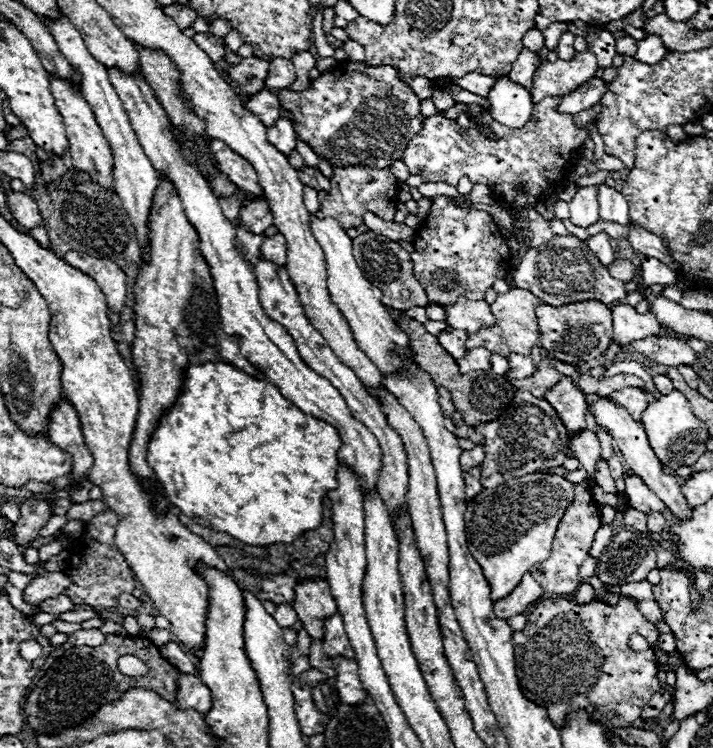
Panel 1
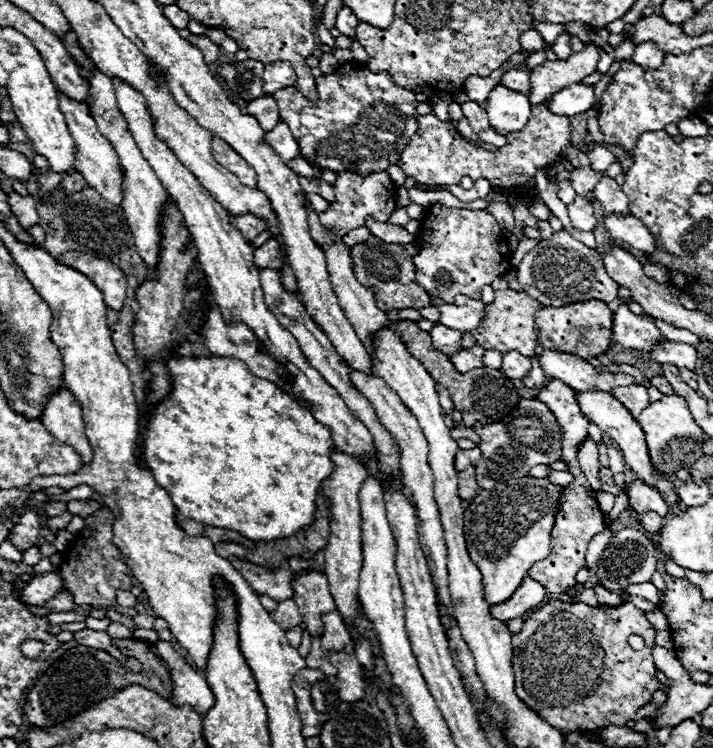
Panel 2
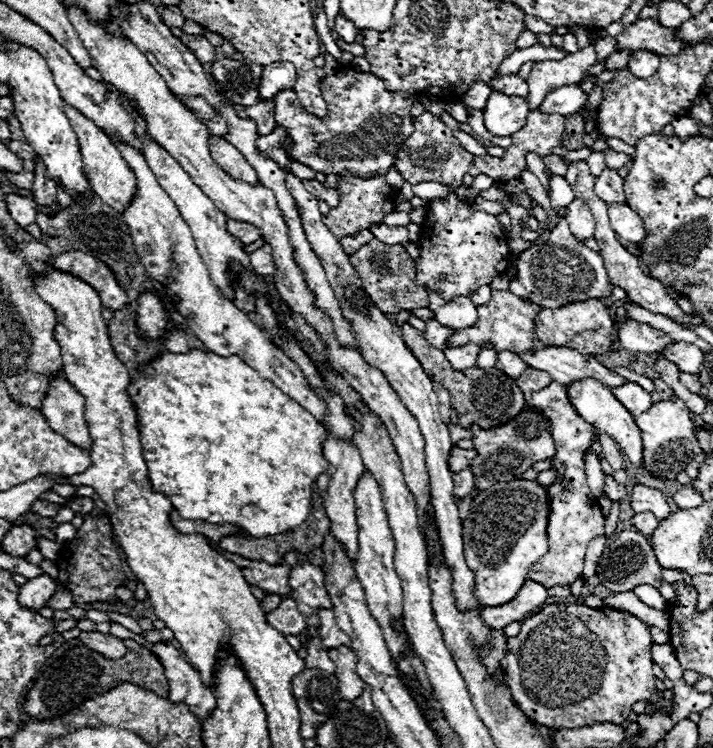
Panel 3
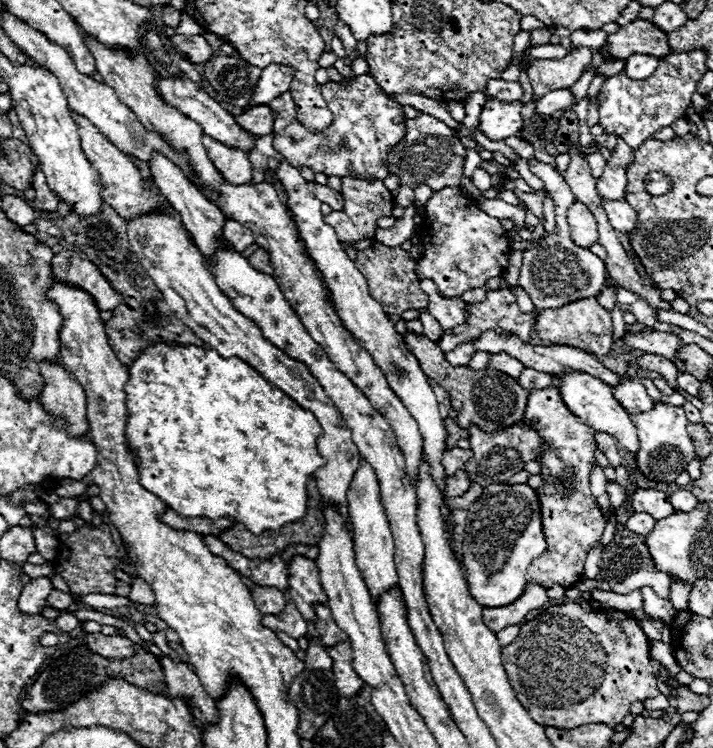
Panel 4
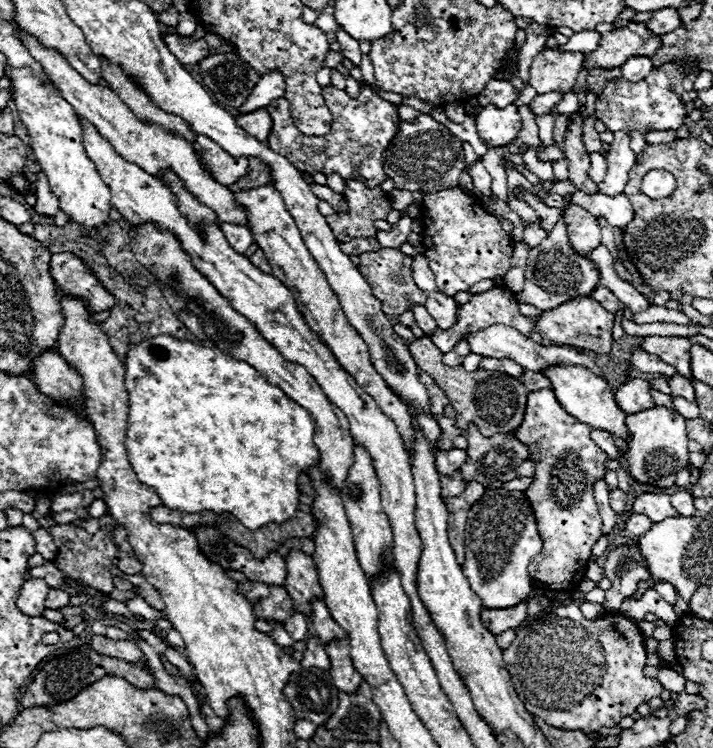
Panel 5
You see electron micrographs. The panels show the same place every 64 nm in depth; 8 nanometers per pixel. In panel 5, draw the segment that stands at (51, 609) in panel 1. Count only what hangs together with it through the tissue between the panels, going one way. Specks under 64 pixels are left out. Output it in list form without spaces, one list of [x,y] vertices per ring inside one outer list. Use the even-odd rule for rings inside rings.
[[[52,588],[48,592],[48,598],[46,598],[46,608],[52,608],[52,610],[60,610],[64,606],[68,606],[70,602],[70,596],[58,588]]]

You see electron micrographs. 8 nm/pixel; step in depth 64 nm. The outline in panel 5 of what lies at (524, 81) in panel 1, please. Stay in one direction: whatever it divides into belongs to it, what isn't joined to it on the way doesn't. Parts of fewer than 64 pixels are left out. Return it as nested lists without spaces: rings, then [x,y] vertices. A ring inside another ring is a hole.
[[[490,80],[484,86],[484,90],[480,92],[478,104],[480,106],[494,104],[498,108],[504,108],[504,106],[512,104],[516,98],[518,98],[518,92],[516,92],[516,88],[510,82],[506,82],[506,80]]]

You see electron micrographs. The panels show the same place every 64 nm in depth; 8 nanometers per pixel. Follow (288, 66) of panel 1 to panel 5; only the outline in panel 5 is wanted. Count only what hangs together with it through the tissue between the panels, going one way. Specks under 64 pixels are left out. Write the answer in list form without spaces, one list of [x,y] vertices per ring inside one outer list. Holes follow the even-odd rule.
[[[268,72],[258,80],[256,88],[252,88],[248,102],[240,106],[240,112],[246,114],[258,108],[266,108],[272,100],[282,98],[284,92],[286,92],[286,78],[282,76],[282,72]]]

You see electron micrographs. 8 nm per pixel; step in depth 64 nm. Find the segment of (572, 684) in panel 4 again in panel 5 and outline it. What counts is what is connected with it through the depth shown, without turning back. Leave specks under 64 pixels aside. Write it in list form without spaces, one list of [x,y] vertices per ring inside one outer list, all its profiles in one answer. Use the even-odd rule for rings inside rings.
[[[576,604],[556,606],[552,612],[518,628],[514,642],[504,650],[504,662],[512,676],[516,694],[528,712],[562,730],[580,728],[584,732],[596,732],[602,726],[614,728],[642,702],[648,702],[662,692],[662,684],[644,674],[646,644],[640,628],[634,620],[628,620],[620,612],[604,612],[602,616],[590,620],[582,616]]]

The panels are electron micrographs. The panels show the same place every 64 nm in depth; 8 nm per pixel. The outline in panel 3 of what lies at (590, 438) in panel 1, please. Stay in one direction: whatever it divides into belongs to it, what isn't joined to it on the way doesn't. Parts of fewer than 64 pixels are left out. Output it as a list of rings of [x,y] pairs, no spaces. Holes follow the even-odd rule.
[[[588,448],[584,460],[586,460],[586,478],[588,478],[588,486],[590,486],[592,494],[594,494],[596,498],[600,498],[600,496],[604,496],[604,472],[602,472],[600,460],[598,460],[598,456],[594,454],[592,448]]]

